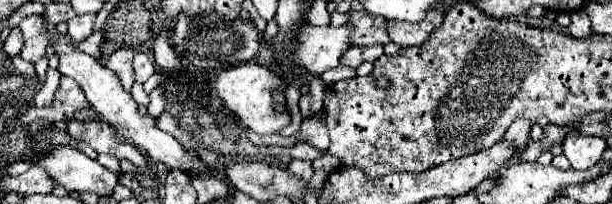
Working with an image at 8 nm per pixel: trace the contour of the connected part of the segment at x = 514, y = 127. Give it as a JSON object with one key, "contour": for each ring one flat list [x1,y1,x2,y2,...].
{"contour":[[517,118,517,120,509,126,509,130,505,132,505,138,503,138,503,140,511,142,513,146,525,148,525,146,531,142,531,138,529,138,531,126,533,126,533,122,529,122,527,118]]}

